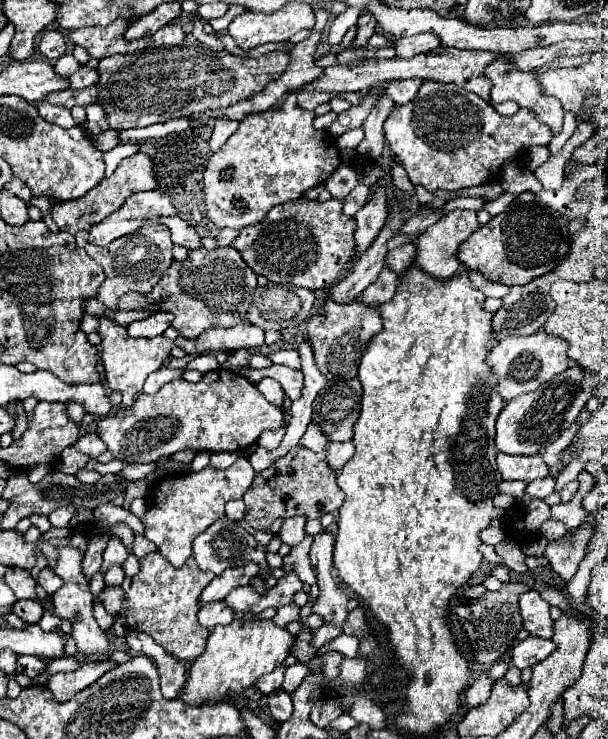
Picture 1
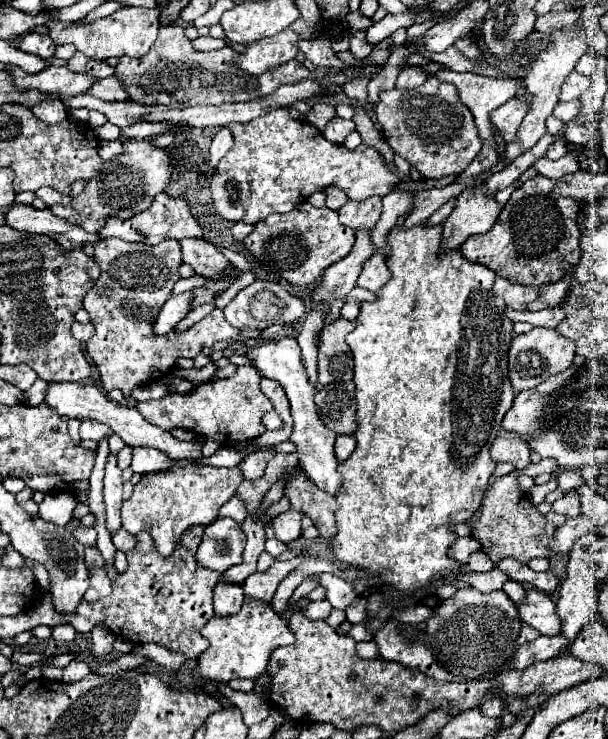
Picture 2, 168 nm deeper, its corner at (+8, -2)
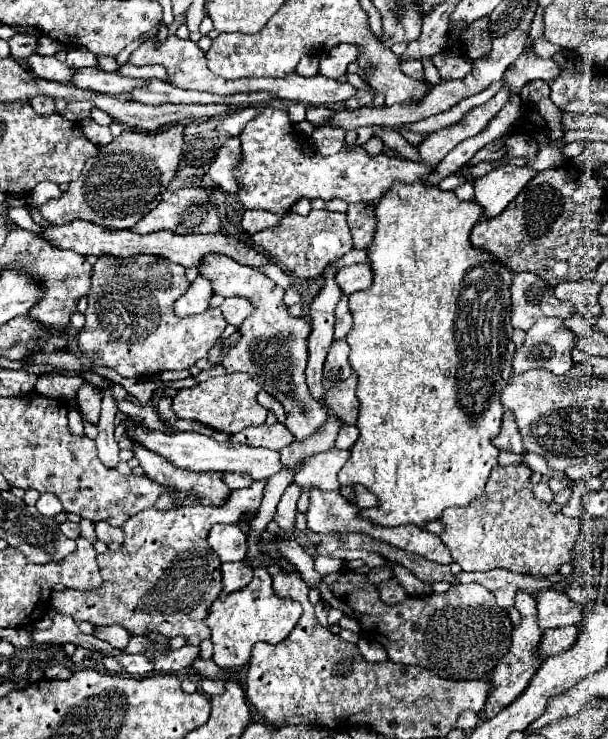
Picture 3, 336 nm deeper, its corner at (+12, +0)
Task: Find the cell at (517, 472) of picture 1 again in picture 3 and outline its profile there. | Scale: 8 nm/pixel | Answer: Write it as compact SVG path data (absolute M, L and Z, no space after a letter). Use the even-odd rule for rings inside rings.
M506 411L504 417L502 417L502 427L500 427L500 433L492 439L492 443L498 447L498 449L506 449L506 451L514 451L514 453L522 453L522 437L518 433L518 427L516 427L516 421L512 417L512 411Z

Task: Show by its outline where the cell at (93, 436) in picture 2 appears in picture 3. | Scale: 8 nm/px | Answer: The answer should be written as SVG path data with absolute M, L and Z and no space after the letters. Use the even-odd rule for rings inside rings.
M84 381L82 387L78 389L78 401L80 401L84 415L96 425L98 417L100 417L100 395L96 391L96 385Z

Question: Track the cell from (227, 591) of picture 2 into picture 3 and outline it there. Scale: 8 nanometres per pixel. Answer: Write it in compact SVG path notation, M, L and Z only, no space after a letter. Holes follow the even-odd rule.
M222 563L222 575L224 575L224 593L238 591L246 587L252 581L252 567L242 563Z

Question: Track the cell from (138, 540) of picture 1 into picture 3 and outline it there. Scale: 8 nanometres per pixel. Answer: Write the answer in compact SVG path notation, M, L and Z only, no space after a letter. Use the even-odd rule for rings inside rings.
M104 521L96 523L94 527L96 527L96 537L98 537L100 541L104 541L104 543L112 543L112 541L122 543L122 541L124 541L124 533L122 533L120 529L116 529L116 527L104 523Z

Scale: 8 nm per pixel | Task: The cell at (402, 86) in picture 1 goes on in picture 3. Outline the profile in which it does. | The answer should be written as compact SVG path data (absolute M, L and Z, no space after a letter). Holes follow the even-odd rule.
M404 59L402 61L402 71L414 79L422 79L424 73L422 73L422 61L420 59Z

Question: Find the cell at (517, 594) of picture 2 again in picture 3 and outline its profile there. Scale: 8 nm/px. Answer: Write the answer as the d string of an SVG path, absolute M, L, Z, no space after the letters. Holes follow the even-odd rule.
M518 593L514 607L520 611L522 619L512 629L512 643L510 643L508 653L504 655L504 659L500 659L500 665L496 665L496 669L490 675L492 693L490 693L488 701L484 703L484 709L478 713L478 717L482 721L492 719L496 713L500 713L500 709L508 707L510 701L516 701L516 697L520 697L520 693L524 693L524 689L528 687L528 681L534 677L536 669L544 661L544 659L536 657L536 645L540 643L540 637L542 637L542 629L536 623L536 599L532 595L528 595L528 593Z

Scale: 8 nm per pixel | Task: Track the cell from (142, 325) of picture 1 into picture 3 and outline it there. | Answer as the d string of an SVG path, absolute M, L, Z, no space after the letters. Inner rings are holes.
M198 277L190 289L186 291L186 295L182 295L176 305L174 311L178 317L188 317L188 315L196 315L208 309L208 301L214 295L212 291L212 283L206 277Z

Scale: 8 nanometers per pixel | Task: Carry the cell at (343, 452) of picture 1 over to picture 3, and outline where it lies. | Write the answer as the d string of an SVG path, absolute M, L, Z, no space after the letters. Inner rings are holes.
M342 425L338 439L336 439L336 447L338 449L350 449L358 439L358 429L356 425Z

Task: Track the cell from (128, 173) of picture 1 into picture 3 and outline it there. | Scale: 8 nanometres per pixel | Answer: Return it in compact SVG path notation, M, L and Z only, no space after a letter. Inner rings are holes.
M174 125L162 133L126 129L114 137L112 143L102 145L96 157L86 161L82 175L70 183L66 193L58 199L48 199L38 211L54 225L84 219L108 229L130 229L160 203L160 197L182 159L182 145L184 125Z

